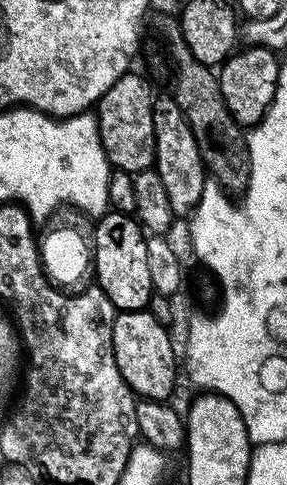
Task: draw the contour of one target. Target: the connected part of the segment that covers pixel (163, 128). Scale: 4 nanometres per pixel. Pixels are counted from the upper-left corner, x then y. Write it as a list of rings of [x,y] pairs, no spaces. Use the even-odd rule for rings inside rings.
[[[156,96],[153,103],[153,133],[155,135],[155,164],[153,167],[161,175],[161,181],[165,183],[165,191],[169,194],[169,205],[173,207],[176,218],[186,218],[195,212],[209,177],[205,172],[199,144],[193,135],[193,127],[189,127],[174,96]]]

